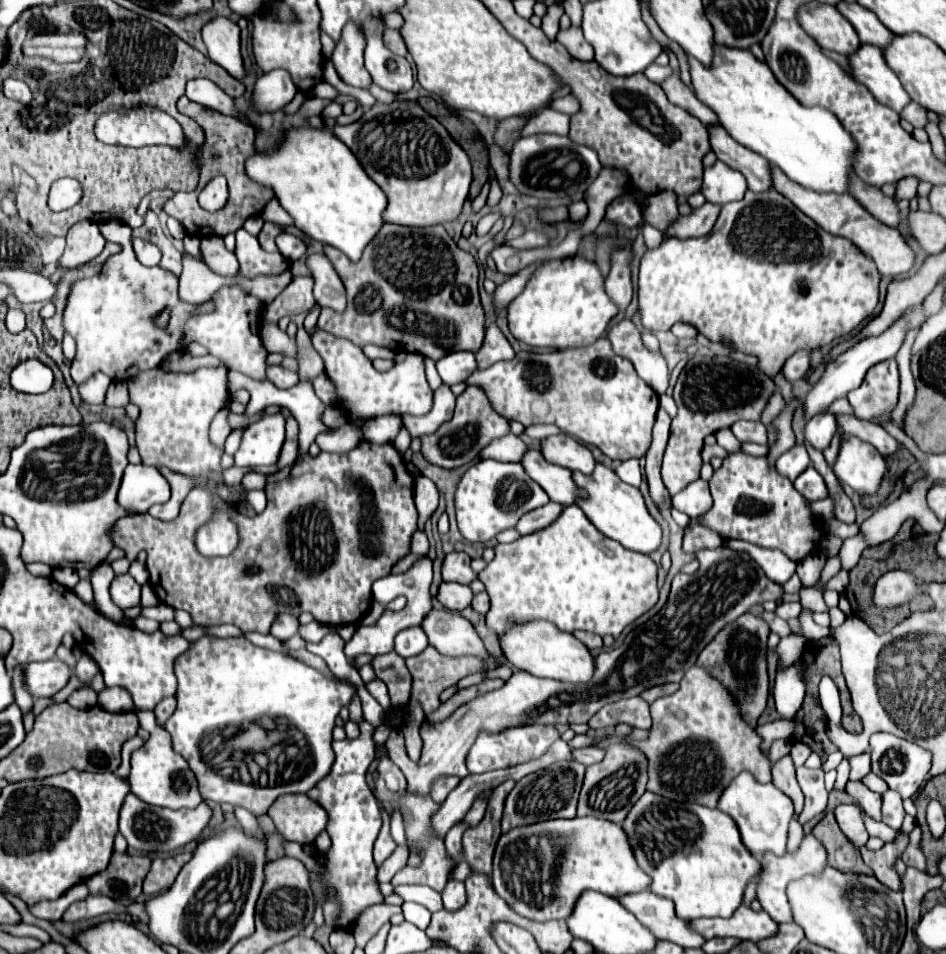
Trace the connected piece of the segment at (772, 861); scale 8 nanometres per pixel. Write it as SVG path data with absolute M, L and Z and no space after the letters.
M804 833L800 847L794 853L784 853L780 857L772 855L772 853L764 853L762 857L762 869L760 873L754 877L756 881L756 899L760 901L762 909L776 921L776 923L788 923L792 921L792 911L788 909L788 897L786 897L786 885L788 881L800 879L808 873L820 873L820 869L824 869L826 865L826 853L824 847L820 845L820 841L812 835L812 833Z

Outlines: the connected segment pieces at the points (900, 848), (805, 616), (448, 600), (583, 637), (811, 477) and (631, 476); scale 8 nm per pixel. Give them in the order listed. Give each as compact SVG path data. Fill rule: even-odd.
M902 833L894 843L884 845L878 851L868 851L866 847L860 849L862 857L864 857L864 863L874 871L874 875L878 877L878 881L884 883L886 887L890 887L892 891L900 891L900 887L902 887L900 877L898 877L894 865L896 865L896 859L904 853L907 845L908 835Z
M802 607L802 613L798 615L798 621L800 621L798 635L806 637L808 641L818 641L818 639L822 639L822 637L828 637L830 631L824 629L824 627L820 627L820 625L816 625L814 619L812 619L812 613L814 613L812 609Z
M442 581L436 593L436 599L448 607L450 611L462 611L464 607L468 607L472 603L474 593L470 591L468 585L460 585L460 583L446 583Z
M574 631L574 637L580 639L588 649L602 649L602 637L592 635L592 633L584 633L584 631Z
M808 467L796 481L794 481L794 487L796 491L806 497L808 501L816 501L816 499L826 499L828 497L828 489L826 489L826 483L822 479L822 475L814 469L814 467Z
M632 458L628 459L628 461L622 461L620 467L616 469L616 473L618 473L618 477L620 477L622 481L626 481L626 483L638 487L638 485L640 485L639 459Z

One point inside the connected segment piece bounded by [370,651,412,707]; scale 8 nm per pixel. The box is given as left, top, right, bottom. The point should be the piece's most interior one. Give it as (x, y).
(391, 668)

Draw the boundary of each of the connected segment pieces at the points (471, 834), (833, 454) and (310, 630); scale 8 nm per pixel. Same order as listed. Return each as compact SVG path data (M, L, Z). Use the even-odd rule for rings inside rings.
M504 781L502 785L494 787L488 797L488 807L484 819L472 827L466 829L462 837L464 847L464 859L468 861L472 873L482 873L488 879L492 877L492 855L496 841L500 837L500 817L504 809L504 799L512 791L514 781Z
M836 433L834 439L832 439L832 443L830 443L830 447L824 451L824 457L826 457L826 461L828 461L830 467L834 465L836 457L838 457L838 443L840 443L840 437L842 437L842 433Z
M312 621L312 623L308 623L308 625L300 625L298 627L298 635L304 639L304 641L310 641L310 643L314 643L314 641L318 641L318 639L322 639L324 635L326 635L326 631L328 631L330 627L326 627L326 625L320 625L318 621Z

